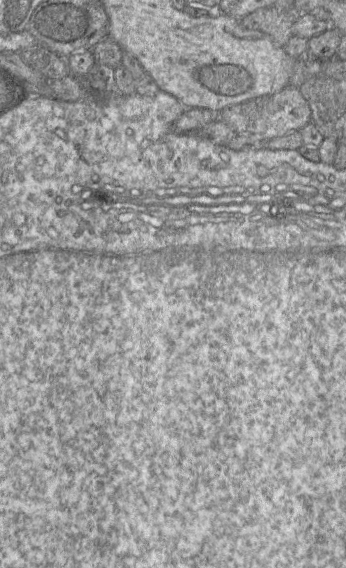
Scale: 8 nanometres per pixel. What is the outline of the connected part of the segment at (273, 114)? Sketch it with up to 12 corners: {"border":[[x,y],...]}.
{"border":[[291,85],[228,106],[237,134],[266,140],[301,131],[311,109]]}

